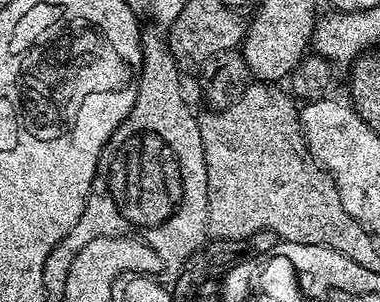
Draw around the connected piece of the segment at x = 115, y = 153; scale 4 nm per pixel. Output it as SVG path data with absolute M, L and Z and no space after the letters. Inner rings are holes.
M145 29L141 32L141 70L135 83L137 96L133 102L133 111L113 130L113 136L103 149L89 190L89 200L79 217L81 227L76 224L77 231L71 229L73 235L67 233L69 243L65 243L65 247L73 247L73 251L77 251L77 247L81 247L85 239L93 239L93 235L109 235L109 231L129 231L129 223L137 223L146 239L149 231L147 227L153 229L157 221L161 221L161 215L167 215L167 209L169 215L175 215L175 219L179 219L177 215L181 215L191 223L195 223L195 217L203 219L203 213L207 213L207 165L199 137L198 116L193 115L185 100L185 91L181 88L183 71L171 53L166 36L160 30L152 30Z

